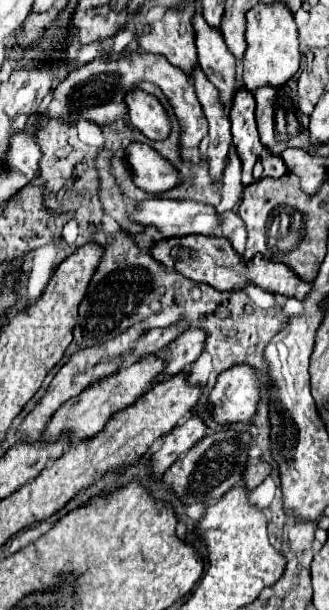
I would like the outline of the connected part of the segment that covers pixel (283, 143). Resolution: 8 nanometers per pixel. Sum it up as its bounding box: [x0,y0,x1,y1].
[255,85,309,155]

